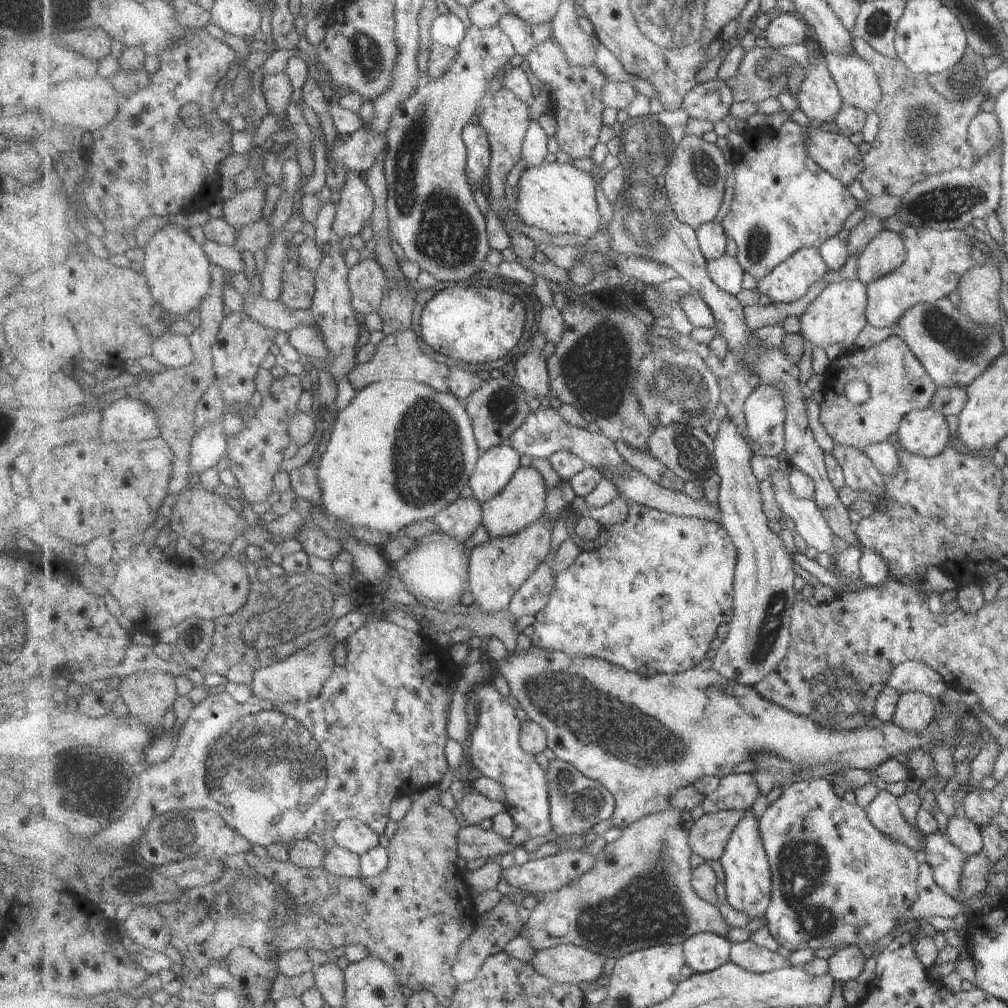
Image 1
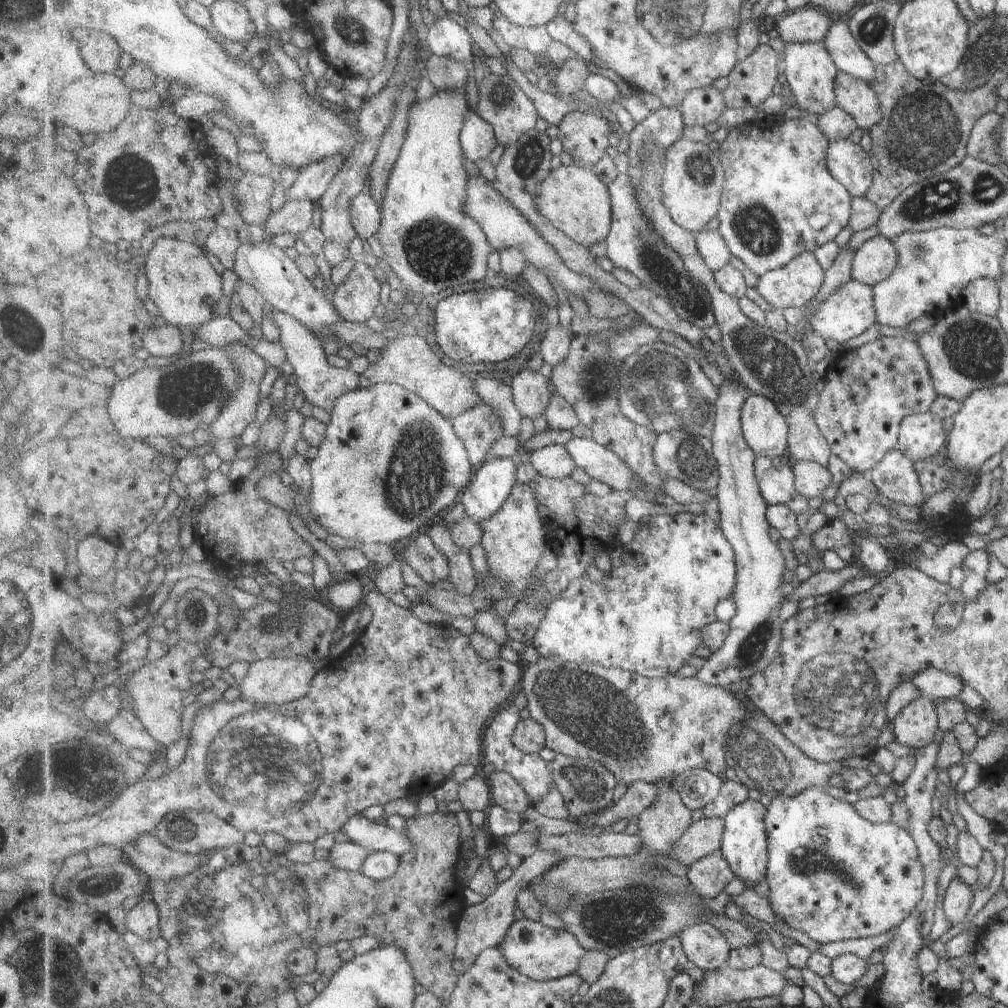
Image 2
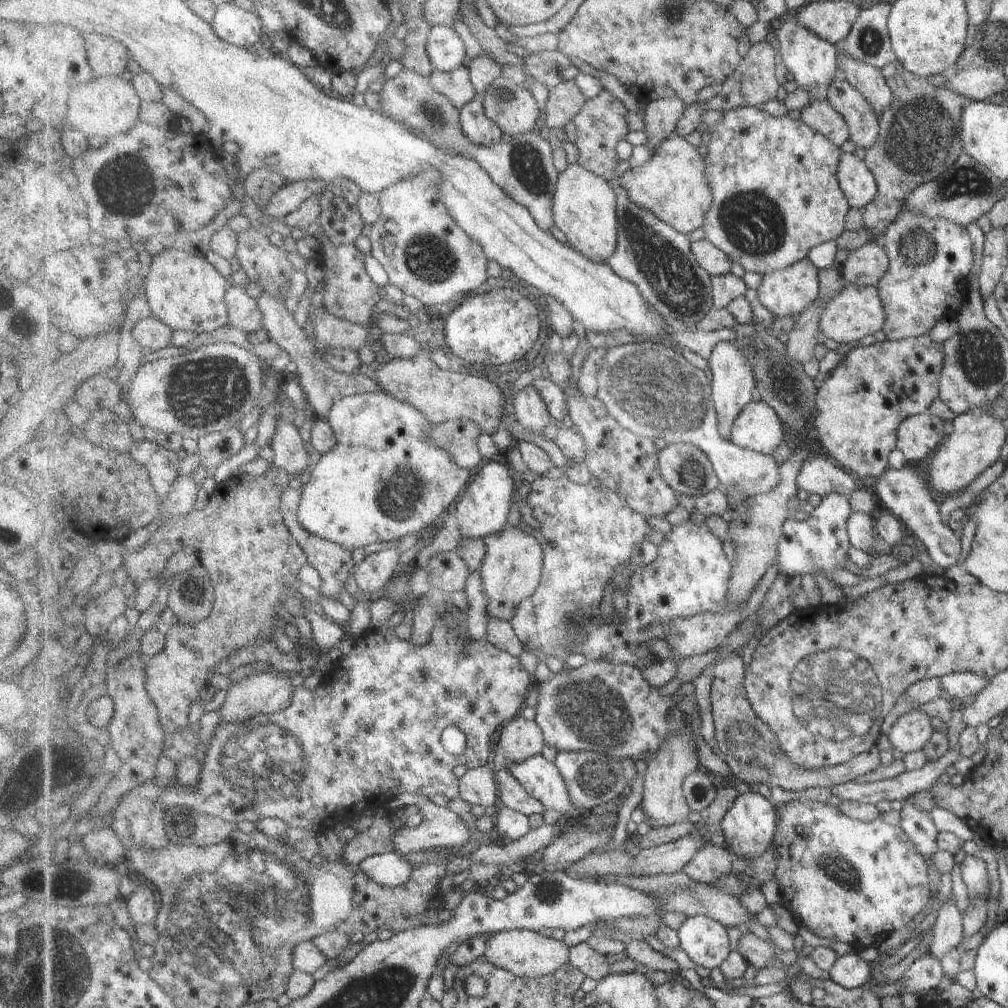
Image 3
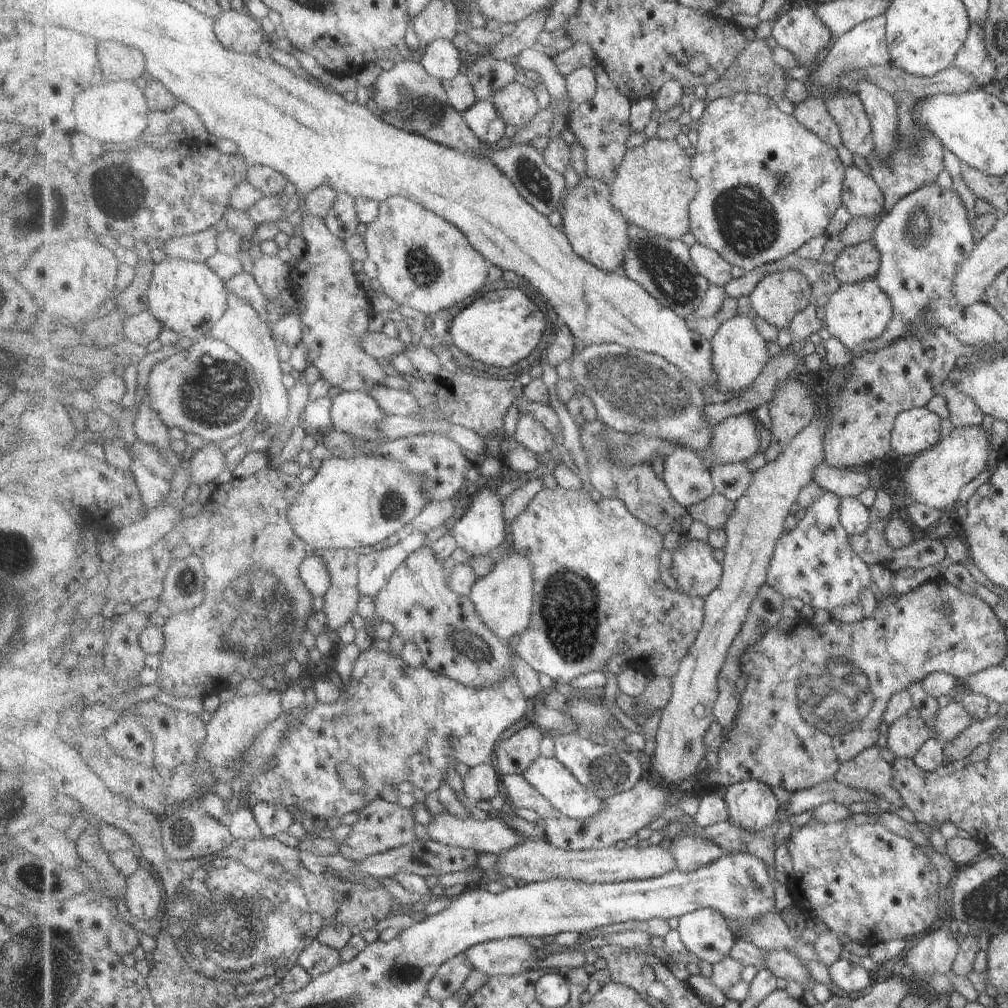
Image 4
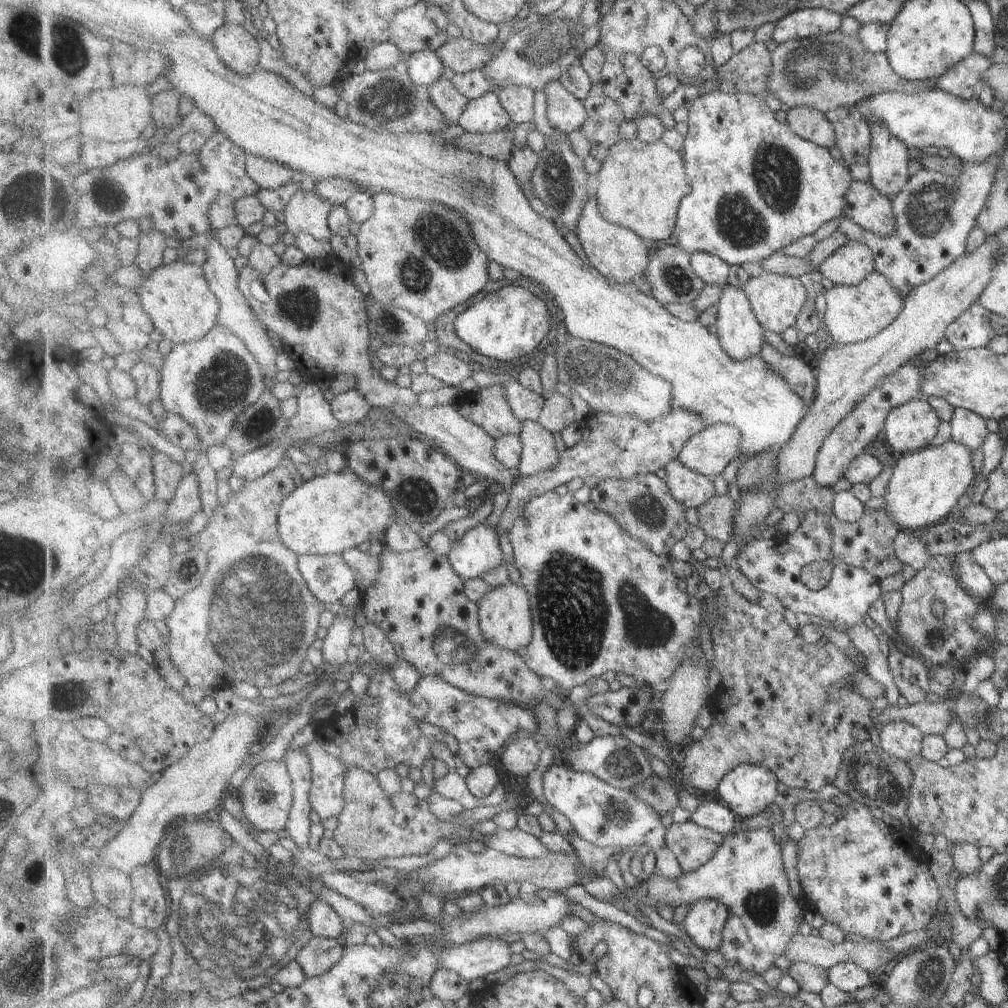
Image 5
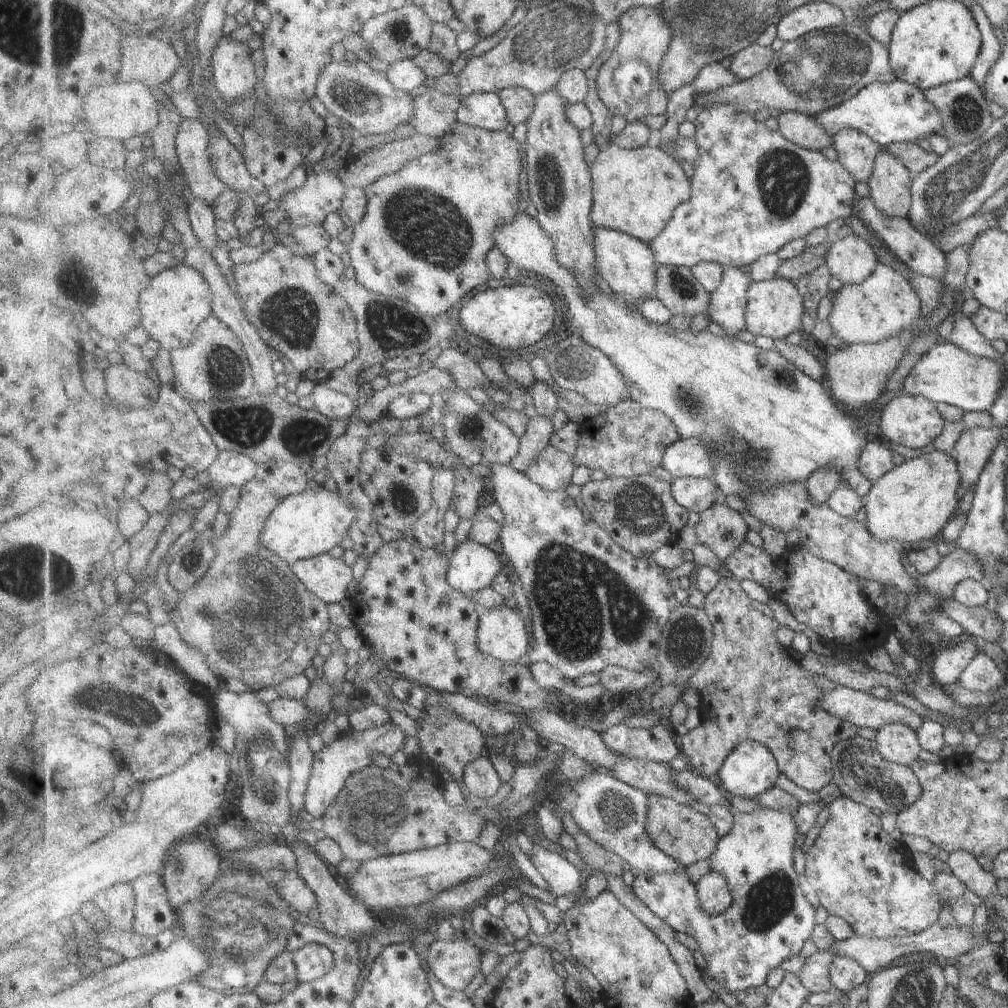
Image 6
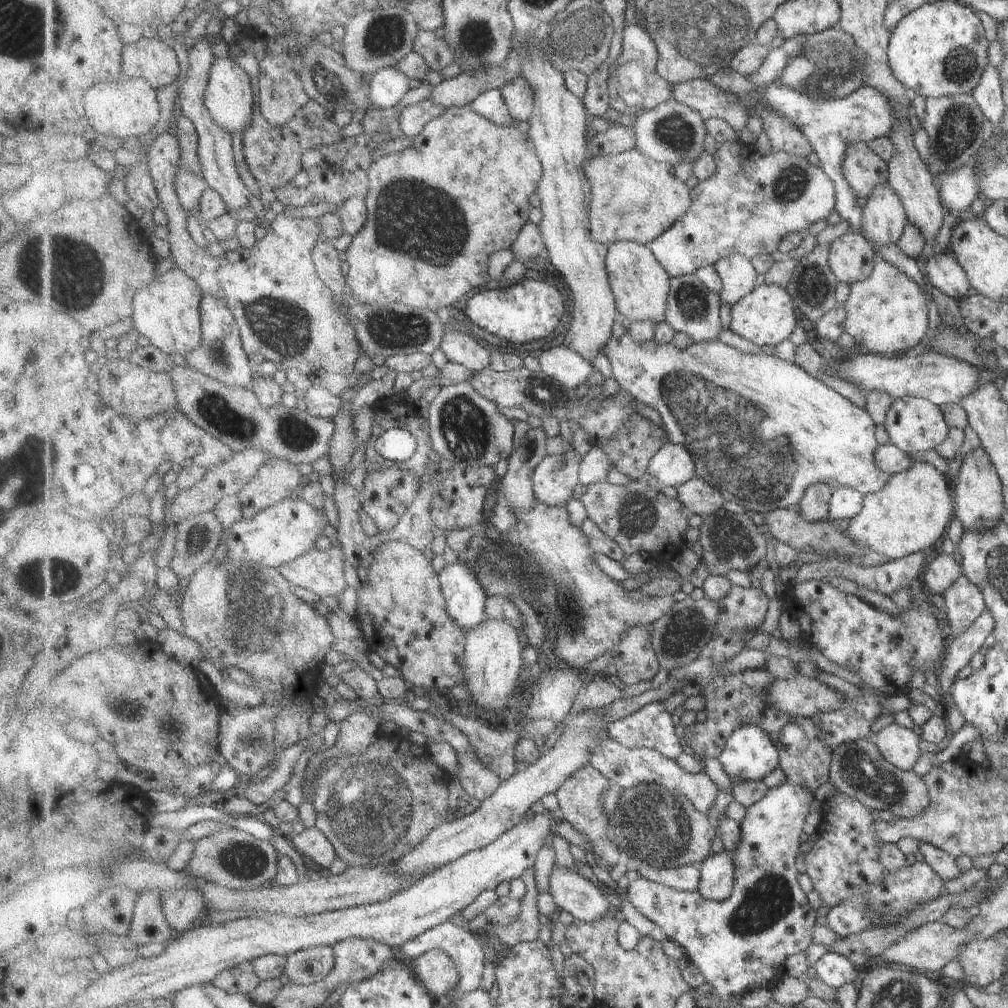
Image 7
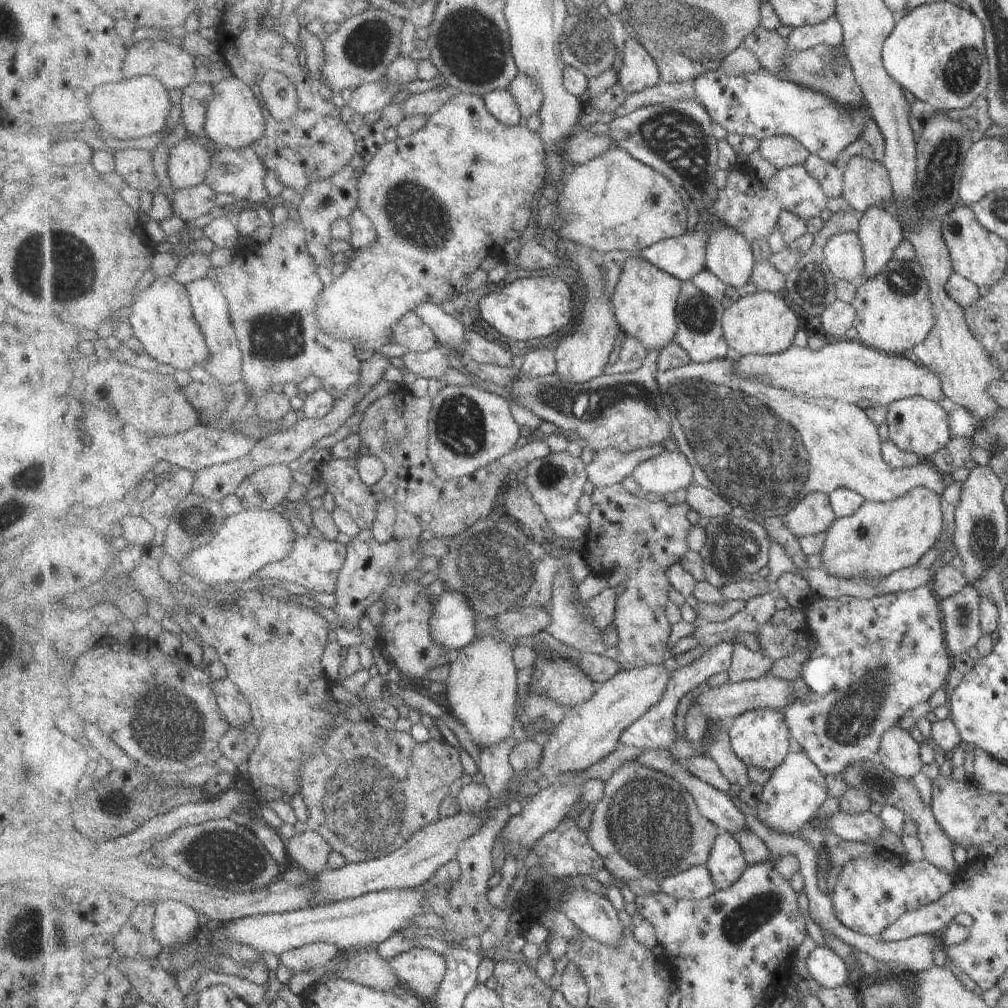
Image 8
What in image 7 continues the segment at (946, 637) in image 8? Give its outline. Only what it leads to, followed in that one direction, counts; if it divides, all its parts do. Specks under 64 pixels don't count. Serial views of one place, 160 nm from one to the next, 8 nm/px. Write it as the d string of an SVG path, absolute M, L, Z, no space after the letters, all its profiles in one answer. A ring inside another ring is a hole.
M959 575L943 592L945 619L956 635L962 633L985 610L983 597L977 587Z

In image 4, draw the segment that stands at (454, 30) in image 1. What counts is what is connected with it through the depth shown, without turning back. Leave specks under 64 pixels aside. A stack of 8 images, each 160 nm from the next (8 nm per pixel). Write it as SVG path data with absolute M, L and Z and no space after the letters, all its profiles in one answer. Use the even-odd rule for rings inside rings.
M439 39L421 48L421 50L420 63L422 67L440 81L451 80L463 72L462 52L455 47L453 41Z

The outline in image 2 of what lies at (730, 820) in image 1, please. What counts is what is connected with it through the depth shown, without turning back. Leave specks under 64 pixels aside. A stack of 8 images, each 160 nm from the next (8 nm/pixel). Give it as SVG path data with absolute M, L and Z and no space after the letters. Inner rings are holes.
M724 818L695 819L674 844L669 857L683 862L689 868L694 862L721 850L725 829L726 820Z

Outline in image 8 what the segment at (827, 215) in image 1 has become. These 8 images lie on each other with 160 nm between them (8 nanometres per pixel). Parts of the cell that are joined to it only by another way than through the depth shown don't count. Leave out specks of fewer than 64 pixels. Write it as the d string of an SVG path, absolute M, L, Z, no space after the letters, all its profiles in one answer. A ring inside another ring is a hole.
M791 166L783 170L777 170L773 180L763 182L756 174L749 170L743 172L741 168L730 171L729 186L720 190L717 198L717 206L713 214L707 214L707 220L721 220L727 226L733 226L735 230L741 230L749 242L769 238L773 234L773 225L780 223L780 214L785 210L795 212L803 220L821 216L821 212L827 208L829 197L825 194L823 186L807 172L805 166ZM699 220L693 230L685 232L681 237L659 242L638 255L685 283L706 268L708 245L707 228Z

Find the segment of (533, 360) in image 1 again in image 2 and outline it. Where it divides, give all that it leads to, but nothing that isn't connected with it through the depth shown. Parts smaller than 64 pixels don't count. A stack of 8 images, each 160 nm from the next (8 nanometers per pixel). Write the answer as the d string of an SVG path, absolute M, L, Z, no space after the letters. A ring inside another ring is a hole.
M523 369L511 382L514 399L524 416L531 420L546 414L552 394L549 380L539 371Z

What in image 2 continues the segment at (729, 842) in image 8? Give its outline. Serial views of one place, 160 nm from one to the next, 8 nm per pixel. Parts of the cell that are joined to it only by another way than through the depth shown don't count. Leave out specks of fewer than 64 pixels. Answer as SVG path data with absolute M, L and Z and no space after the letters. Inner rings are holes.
M711 923L690 926L680 937L688 959L702 971L714 971L728 964L733 948Z

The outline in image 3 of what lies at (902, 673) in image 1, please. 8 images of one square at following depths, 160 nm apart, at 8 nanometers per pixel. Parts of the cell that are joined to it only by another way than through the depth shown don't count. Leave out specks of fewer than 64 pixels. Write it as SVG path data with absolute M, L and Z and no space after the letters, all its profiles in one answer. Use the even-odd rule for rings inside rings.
M954 672L938 677L943 696L950 700L961 700L977 694L986 687L989 678L970 672Z

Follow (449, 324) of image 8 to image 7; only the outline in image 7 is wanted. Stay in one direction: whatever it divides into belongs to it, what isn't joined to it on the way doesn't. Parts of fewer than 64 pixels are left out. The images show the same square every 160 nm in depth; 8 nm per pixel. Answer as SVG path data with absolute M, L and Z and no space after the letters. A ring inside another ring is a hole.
M460 331L446 332L441 350L449 362L466 366L473 372L485 370L492 363L490 348Z

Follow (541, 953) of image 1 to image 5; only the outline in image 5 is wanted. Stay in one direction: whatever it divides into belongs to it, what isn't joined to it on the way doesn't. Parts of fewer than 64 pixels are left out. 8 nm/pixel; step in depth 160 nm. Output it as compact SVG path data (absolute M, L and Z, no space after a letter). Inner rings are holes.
M495 937L477 939L464 945L457 945L445 951L439 958L440 968L455 971L469 982L484 979L491 972L499 972L510 966L511 946L509 943Z

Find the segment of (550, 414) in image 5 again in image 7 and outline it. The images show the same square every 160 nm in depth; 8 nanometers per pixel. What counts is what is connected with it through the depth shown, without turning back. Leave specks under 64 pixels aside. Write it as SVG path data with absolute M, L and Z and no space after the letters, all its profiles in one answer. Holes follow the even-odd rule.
M542 427L532 428L508 458L507 473L500 482L504 486L504 495L511 508L531 508L537 499L532 476L534 470L548 455L548 437Z

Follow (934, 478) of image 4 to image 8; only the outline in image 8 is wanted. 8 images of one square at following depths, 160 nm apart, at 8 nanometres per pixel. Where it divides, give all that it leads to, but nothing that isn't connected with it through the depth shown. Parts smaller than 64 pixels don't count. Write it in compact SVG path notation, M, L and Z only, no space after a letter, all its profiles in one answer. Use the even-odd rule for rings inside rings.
M917 486L891 502L864 501L852 516L834 518L819 554L820 569L824 570L827 576L848 581L859 578L868 581L873 577L883 579L901 568L916 565L919 558L935 545L942 526L940 500L924 486Z

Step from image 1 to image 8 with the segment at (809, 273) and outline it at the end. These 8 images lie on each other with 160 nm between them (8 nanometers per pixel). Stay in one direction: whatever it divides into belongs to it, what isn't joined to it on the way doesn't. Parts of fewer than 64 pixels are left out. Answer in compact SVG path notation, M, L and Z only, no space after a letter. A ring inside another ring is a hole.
M757 290L741 295L725 309L722 328L731 353L738 352L741 357L775 355L794 346L795 334L801 329L800 321L797 314L785 304L781 294Z

